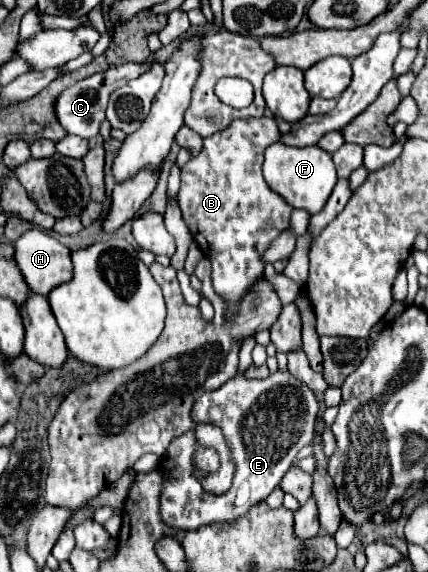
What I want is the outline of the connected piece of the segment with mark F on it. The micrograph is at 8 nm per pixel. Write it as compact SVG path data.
M273 143L265 149L265 163L263 163L263 177L275 193L279 193L291 207L305 209L307 213L319 213L331 195L337 173L331 161L331 155L317 145L309 147L287 147L283 143Z

